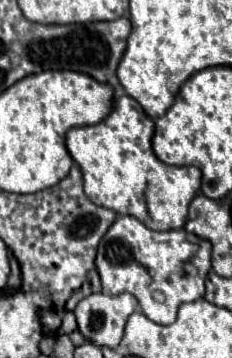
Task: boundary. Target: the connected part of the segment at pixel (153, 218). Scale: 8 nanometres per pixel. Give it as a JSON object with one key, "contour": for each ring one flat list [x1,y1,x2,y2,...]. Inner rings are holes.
{"contour":[[122,96,122,98,114,100,114,110,102,122,98,122,94,126,80,126,80,128,68,130,66,148,68,148,70,156,82,168,84,192,94,204,110,208,116,214,130,214,130,216,138,218,150,230,162,232,162,230,182,228,188,222,188,206,200,190,202,172,194,166,180,168,180,166,168,166,168,164,160,162,156,158,156,154,152,152,152,144,150,144,152,134,154,134,152,118,148,116,148,120,146,120,142,106,134,98]]}

